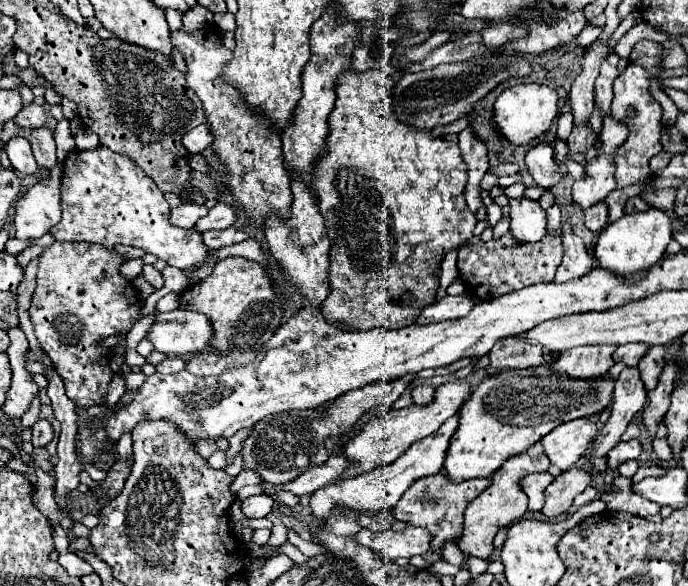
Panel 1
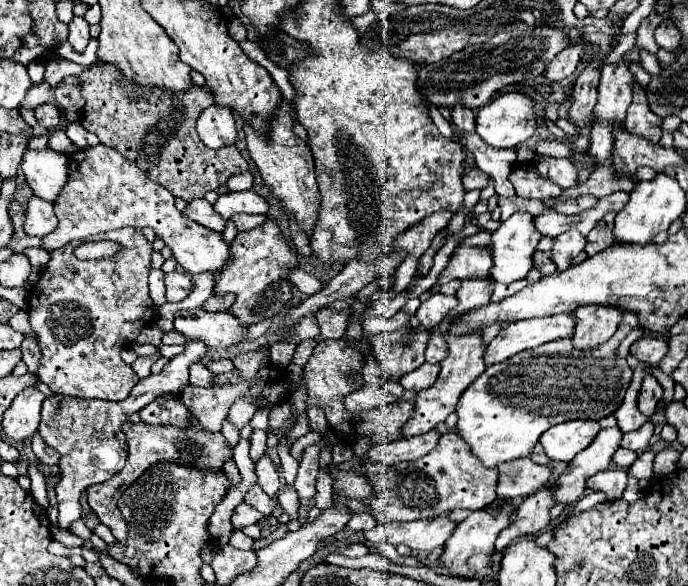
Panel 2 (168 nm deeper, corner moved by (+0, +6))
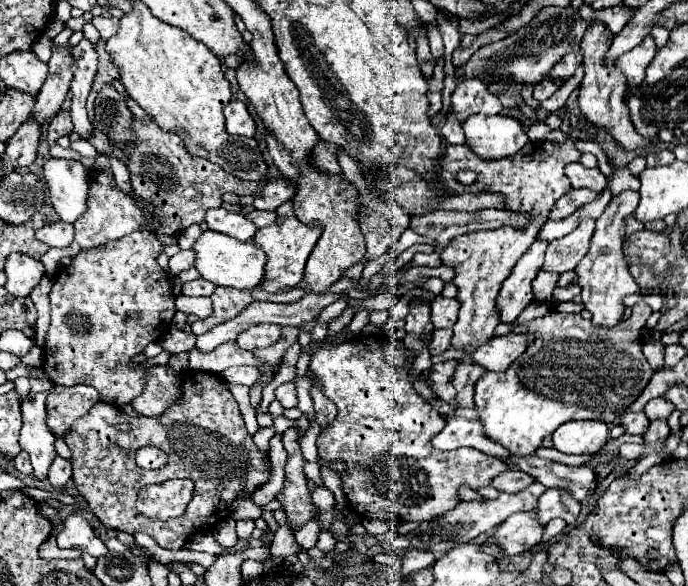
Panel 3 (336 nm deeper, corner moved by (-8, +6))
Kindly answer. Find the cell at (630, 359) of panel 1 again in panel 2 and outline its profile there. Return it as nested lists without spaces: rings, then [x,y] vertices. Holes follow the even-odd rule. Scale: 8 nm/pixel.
[[[644,335],[642,339],[638,339],[638,341],[632,343],[630,353],[636,359],[640,359],[640,361],[652,365],[652,367],[658,367],[660,361],[662,361],[662,357],[668,353],[668,343],[664,339],[660,339],[660,337],[648,337],[648,335]]]

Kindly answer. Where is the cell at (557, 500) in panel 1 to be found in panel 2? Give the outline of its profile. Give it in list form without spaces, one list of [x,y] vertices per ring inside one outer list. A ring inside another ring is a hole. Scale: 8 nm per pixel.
[[[548,487],[532,493],[520,504],[515,513],[516,519],[500,531],[496,539],[496,549],[504,551],[518,537],[532,537],[534,533],[544,531],[550,525],[550,509],[554,507],[552,491]]]

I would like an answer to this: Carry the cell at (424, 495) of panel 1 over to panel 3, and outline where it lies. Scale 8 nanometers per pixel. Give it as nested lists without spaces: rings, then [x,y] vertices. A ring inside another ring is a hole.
[[[356,337],[356,339],[352,339],[352,341],[342,341],[342,343],[324,343],[324,345],[320,345],[320,347],[312,353],[308,371],[314,375],[316,385],[322,387],[322,393],[324,393],[324,395],[336,405],[336,409],[338,409],[336,419],[334,419],[334,421],[326,427],[326,431],[322,431],[320,437],[318,437],[318,451],[320,451],[320,457],[326,459],[326,461],[336,461],[336,459],[338,459],[338,461],[344,461],[344,463],[348,465],[348,473],[342,475],[342,487],[344,487],[346,499],[350,501],[352,509],[354,509],[358,515],[362,515],[362,517],[366,517],[366,519],[416,521],[416,523],[422,523],[422,521],[430,521],[432,517],[440,517],[442,513],[454,509],[454,507],[460,503],[460,499],[458,499],[458,489],[460,489],[462,485],[468,485],[468,487],[474,489],[474,491],[480,489],[480,487],[492,485],[492,479],[494,479],[496,475],[504,473],[504,471],[508,469],[508,463],[506,463],[506,461],[500,461],[500,459],[494,459],[494,457],[488,457],[488,455],[484,455],[484,453],[480,453],[480,451],[476,453],[476,449],[470,449],[470,447],[462,447],[462,449],[454,449],[454,451],[434,451],[434,449],[428,445],[428,441],[430,441],[430,437],[434,437],[436,433],[440,433],[440,429],[444,427],[444,421],[442,421],[440,413],[438,413],[436,409],[432,409],[432,407],[412,389],[410,377],[408,377],[410,365],[408,365],[406,369],[396,369],[396,367],[392,367],[392,365],[384,359],[384,355],[382,355],[382,345],[384,345],[384,339],[380,339],[380,337]]]

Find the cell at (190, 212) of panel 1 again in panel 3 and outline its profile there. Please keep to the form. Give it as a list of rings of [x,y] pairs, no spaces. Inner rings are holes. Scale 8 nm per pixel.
[[[222,207],[208,209],[208,213],[206,213],[206,225],[208,225],[208,229],[224,233],[224,235],[230,235],[230,237],[234,237],[238,241],[250,241],[252,235],[256,233],[256,229],[258,229],[244,215],[226,211]]]

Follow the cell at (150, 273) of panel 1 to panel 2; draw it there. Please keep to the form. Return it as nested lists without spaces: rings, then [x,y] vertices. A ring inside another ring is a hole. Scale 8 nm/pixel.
[[[166,273],[164,277],[164,283],[166,283],[166,299],[170,303],[178,303],[182,301],[184,297],[188,297],[194,281],[192,281],[192,275],[188,273]]]

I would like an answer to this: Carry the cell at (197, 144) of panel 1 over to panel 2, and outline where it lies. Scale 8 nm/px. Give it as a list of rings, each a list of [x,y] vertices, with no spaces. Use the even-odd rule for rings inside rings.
[[[216,105],[202,111],[196,129],[198,129],[198,135],[204,141],[204,145],[208,145],[212,149],[234,145],[234,141],[238,137],[232,111],[224,109],[224,107],[216,107]]]

